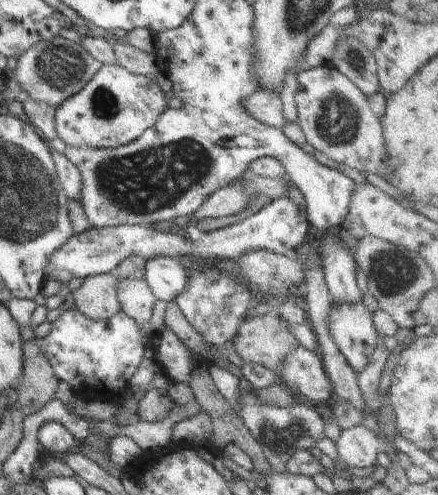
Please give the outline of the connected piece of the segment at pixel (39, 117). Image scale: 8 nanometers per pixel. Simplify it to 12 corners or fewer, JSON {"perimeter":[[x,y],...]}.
{"perimeter":[[30,98],[23,102],[32,128],[49,141],[49,149],[64,154],[66,144],[55,126],[56,109]]}

